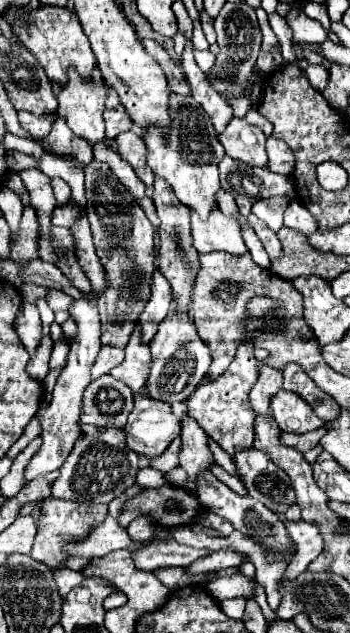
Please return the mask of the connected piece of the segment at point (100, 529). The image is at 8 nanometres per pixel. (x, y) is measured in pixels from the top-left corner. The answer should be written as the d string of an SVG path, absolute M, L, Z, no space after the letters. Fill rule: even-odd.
M107 516L99 526L95 526L95 530L91 530L87 538L83 538L83 542L75 542L75 546L67 546L67 550L71 550L71 556L95 558L95 556L105 556L119 548L137 550L139 546L143 544L135 544L127 536L127 530L123 530L115 518Z

